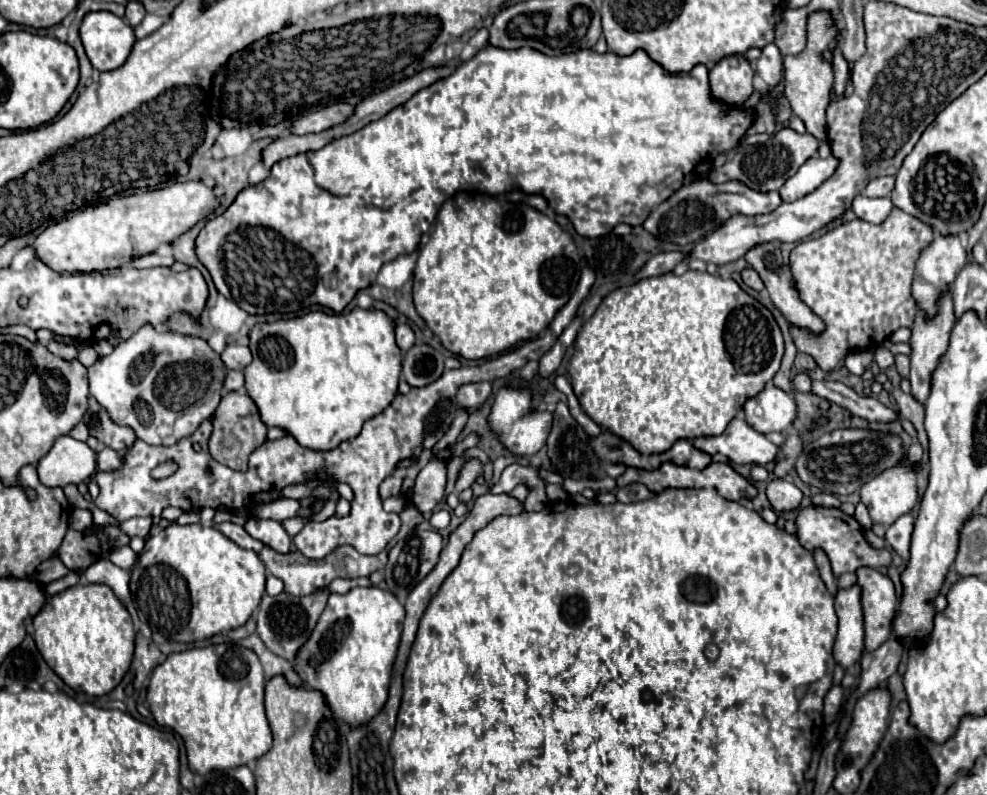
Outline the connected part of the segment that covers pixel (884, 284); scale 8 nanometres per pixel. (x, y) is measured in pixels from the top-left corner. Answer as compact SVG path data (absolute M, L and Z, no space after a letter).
M894 208L892 214L882 224L870 224L864 220L850 220L842 222L840 226L828 230L820 238L804 240L790 252L790 268L794 280L798 282L798 290L802 300L826 322L826 334L818 338L818 342L810 342L806 334L794 334L796 348L814 356L816 364L830 372L834 370L840 360L846 358L848 352L856 350L876 350L894 330L914 322L914 298L912 298L912 278L914 278L914 264L918 260L918 250L926 246L934 238L934 232L922 220Z

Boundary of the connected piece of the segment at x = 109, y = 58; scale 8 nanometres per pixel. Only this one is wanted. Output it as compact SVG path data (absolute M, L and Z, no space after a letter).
M90 12L80 26L80 38L88 60L100 72L120 68L134 42L134 30L112 12Z

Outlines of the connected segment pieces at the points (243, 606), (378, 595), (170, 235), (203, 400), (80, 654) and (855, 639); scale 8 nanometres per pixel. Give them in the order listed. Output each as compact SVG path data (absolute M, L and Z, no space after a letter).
M170 524L162 532L150 536L140 552L130 578L130 592L138 606L140 616L152 632L162 634L166 640L196 642L214 634L234 630L252 616L264 594L266 568L254 550L240 548L214 526Z
M378 586L352 588L348 594L330 594L318 626L294 660L294 670L298 672L302 682L314 690L320 690L334 714L338 714L338 718L342 718L350 726L360 726L368 722L370 718L374 718L374 714L378 714L378 710L382 710L384 702L387 702L390 672L400 644L404 614L406 612L400 600L390 590L382 590Z
M164 182L158 188L132 195L117 194L98 206L88 206L72 218L50 224L32 244L36 256L56 272L92 272L110 270L128 264L134 256L150 254L158 244L172 242L178 234L190 230L218 206L212 188L202 182Z
M144 324L112 354L98 358L88 368L90 394L110 412L120 426L134 428L136 436L152 446L172 446L208 418L220 402L226 366L206 340L178 332L158 332Z
M76 584L48 598L42 610L34 616L34 642L46 660L46 664L74 690L84 690L92 696L104 696L114 690L124 674L130 668L134 656L134 624L124 608L124 604L116 598L116 594L102 584Z
M838 588L834 608L838 616L838 636L834 642L834 658L844 668L854 666L864 650L864 624L862 624L862 588Z

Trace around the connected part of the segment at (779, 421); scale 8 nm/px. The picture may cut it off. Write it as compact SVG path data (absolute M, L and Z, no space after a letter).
M768 382L762 392L746 400L744 414L756 432L784 432L796 418L796 404L790 394Z

